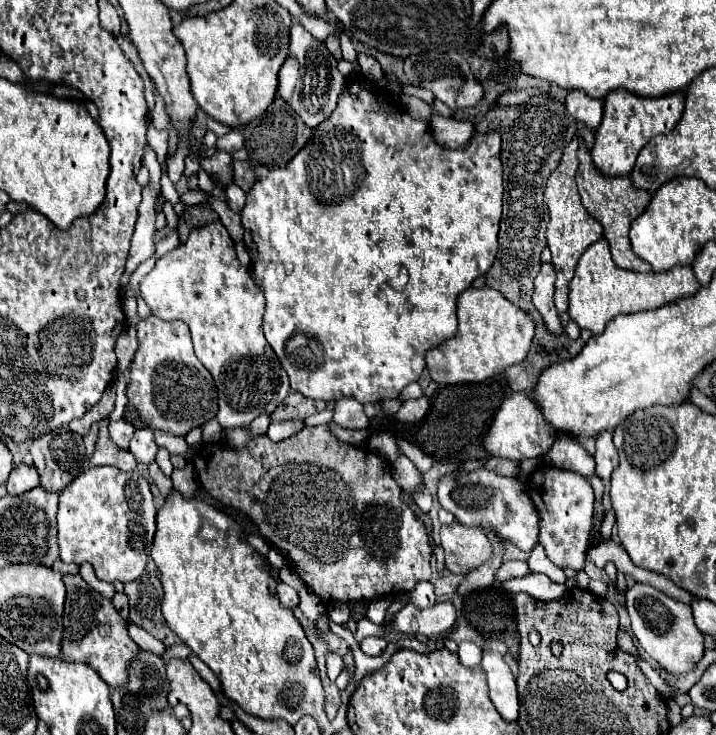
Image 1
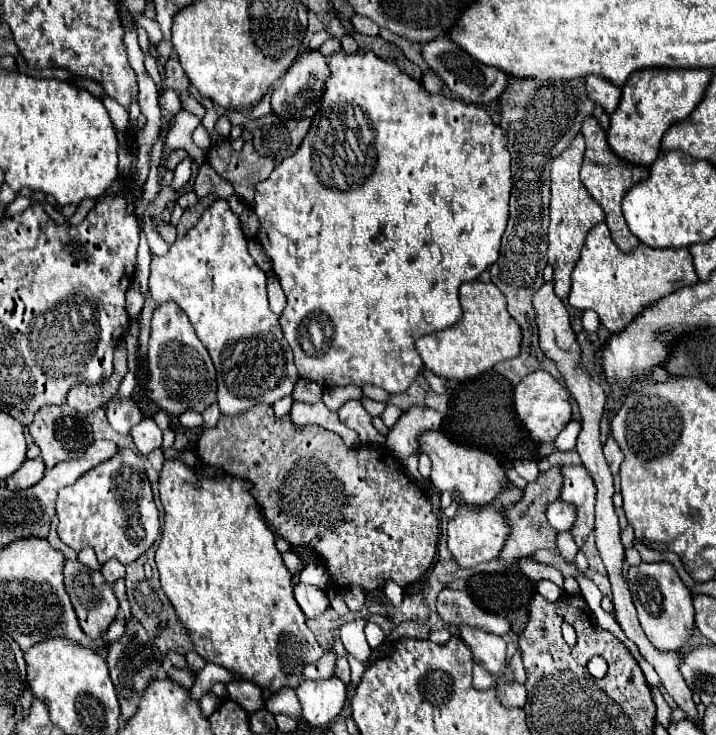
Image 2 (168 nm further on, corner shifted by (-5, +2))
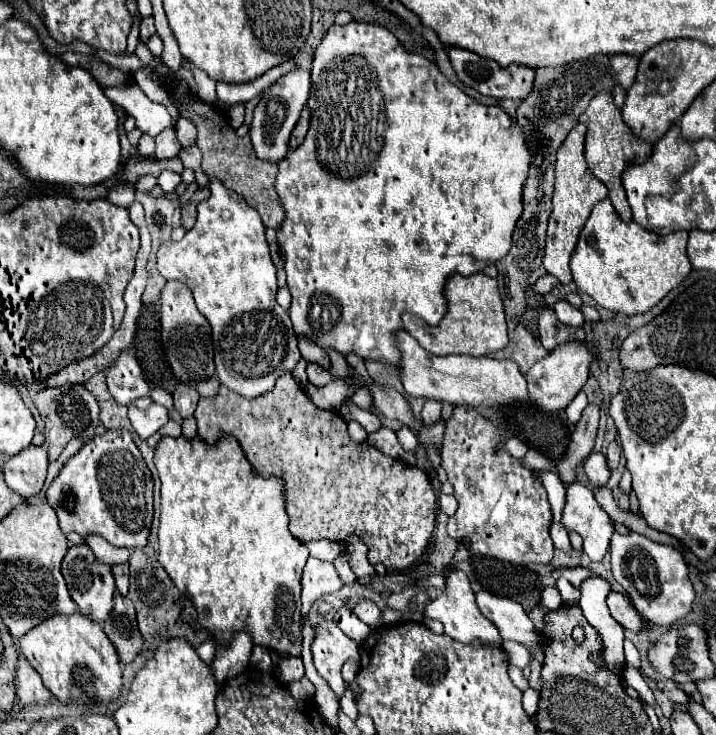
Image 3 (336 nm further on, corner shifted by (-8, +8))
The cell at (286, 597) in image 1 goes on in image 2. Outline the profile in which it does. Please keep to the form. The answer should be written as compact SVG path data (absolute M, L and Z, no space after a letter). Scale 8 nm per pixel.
M295 584L295 600L301 606L301 610L305 612L307 618L315 618L319 616L327 606L327 598L323 594L323 590L319 590L317 586L309 586L309 584Z

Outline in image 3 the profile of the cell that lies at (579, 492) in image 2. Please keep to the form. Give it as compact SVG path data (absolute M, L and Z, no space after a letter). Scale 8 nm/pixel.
M592 452L590 458L586 458L586 462L584 462L584 470L594 488L604 486L610 478L610 470L606 466L606 456L602 452Z

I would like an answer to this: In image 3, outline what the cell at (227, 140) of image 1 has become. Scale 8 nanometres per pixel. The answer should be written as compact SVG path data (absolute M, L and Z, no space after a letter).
M244 105L233 106L229 111L230 123L234 129L239 128L244 122L245 107Z

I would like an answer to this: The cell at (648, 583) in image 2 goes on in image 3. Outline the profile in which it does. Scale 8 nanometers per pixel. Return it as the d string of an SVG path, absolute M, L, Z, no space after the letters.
M614 534L610 540L612 554L612 574L614 580L628 592L634 608L650 622L660 626L674 626L682 620L694 600L694 590L688 580L688 566L674 546L658 544L642 534Z

